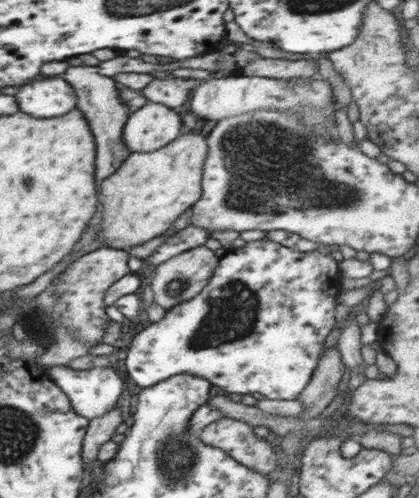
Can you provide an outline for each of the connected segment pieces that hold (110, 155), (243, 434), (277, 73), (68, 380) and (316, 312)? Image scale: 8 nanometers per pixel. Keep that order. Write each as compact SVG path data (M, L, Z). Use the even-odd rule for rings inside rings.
M69 66L62 74L62 77L77 94L77 107L83 112L83 115L87 118L90 125L90 130L94 136L96 143L96 184L98 188L101 186L101 182L108 178L111 174L114 174L122 166L125 158L131 153L129 148L122 141L122 128L126 124L129 117L129 112L126 103L122 100L119 91L119 84L115 81L114 77L104 76L100 73L100 67L96 66Z
M222 417L207 424L199 432L199 439L228 453L252 471L268 475L277 466L280 455L274 449L276 446L264 437L254 435L252 430L247 422Z
M253 57L243 68L243 74L285 80L301 76L318 76L317 62L310 62L308 58L292 62L292 60Z
M57 365L44 373L62 389L70 400L76 414L87 418L100 418L116 407L124 390L124 381L117 370L109 368L92 368L89 370L72 370L67 366Z
M266 238L247 242L244 247L233 248L219 259L219 263L214 269L213 275L209 278L208 284L194 298L180 302L179 305L174 305L166 311L164 318L151 323L148 328L144 328L134 336L134 340L128 352L126 352L128 355L126 358L126 372L140 389L146 389L167 378L176 377L180 374L192 374L192 376L200 376L209 380L214 386L218 386L218 388L232 393L234 396L258 393L270 400L294 400L309 383L316 365L318 365L318 358L323 354L326 338L328 338L330 331L334 327L334 315L336 314L337 305L335 300L341 291L341 279L339 262L333 259L332 256L325 255L324 252L317 250L300 252Z

